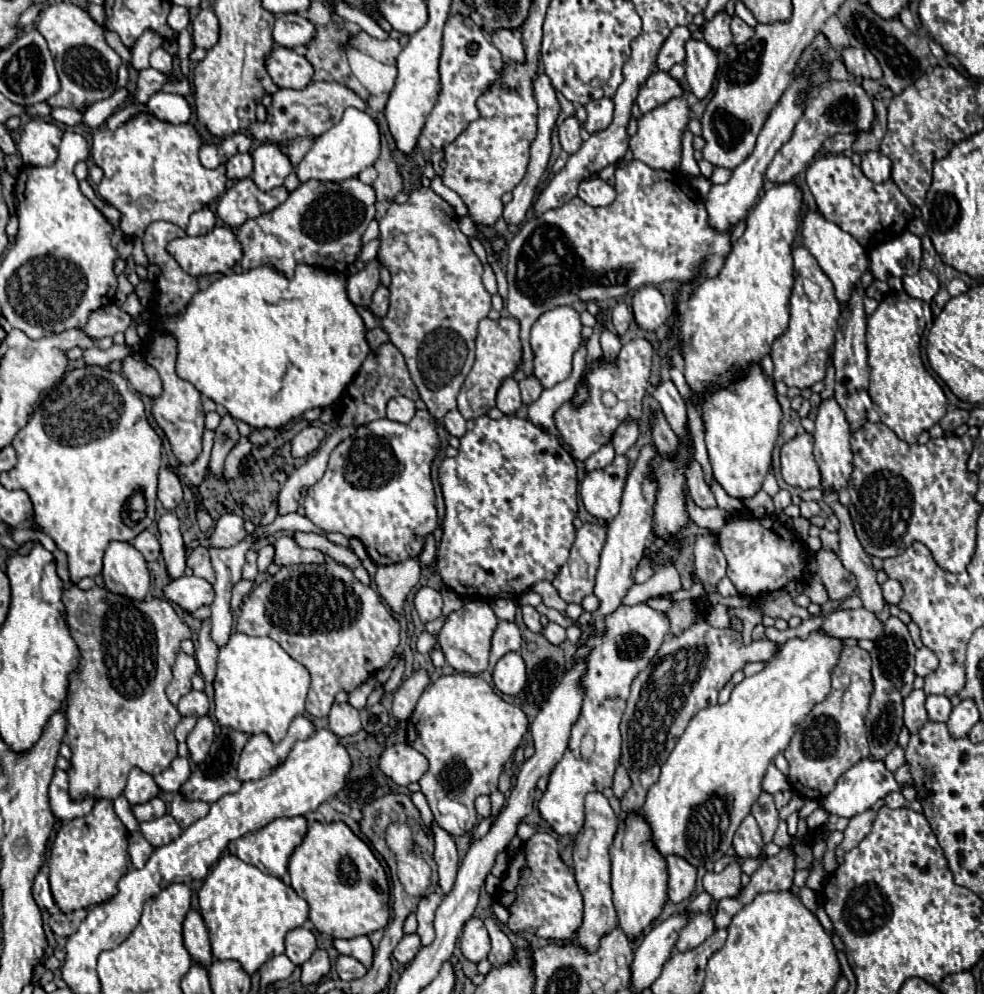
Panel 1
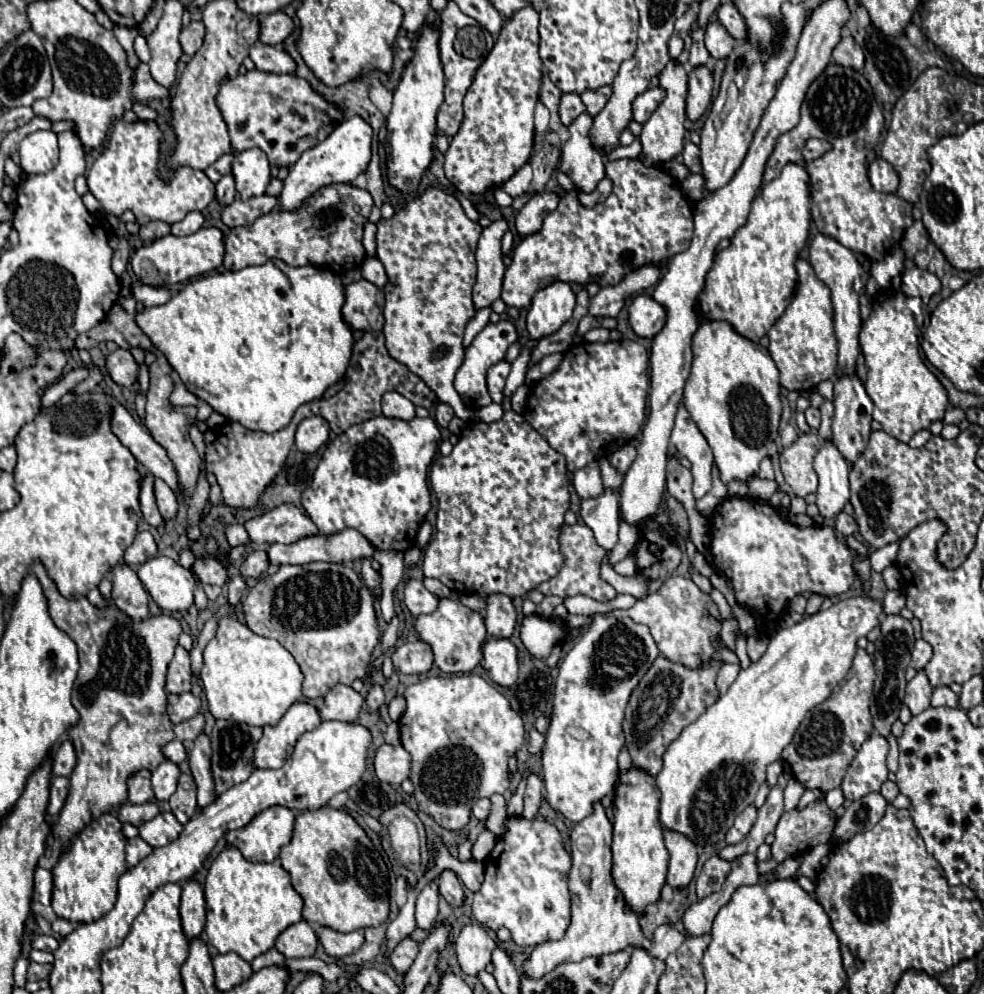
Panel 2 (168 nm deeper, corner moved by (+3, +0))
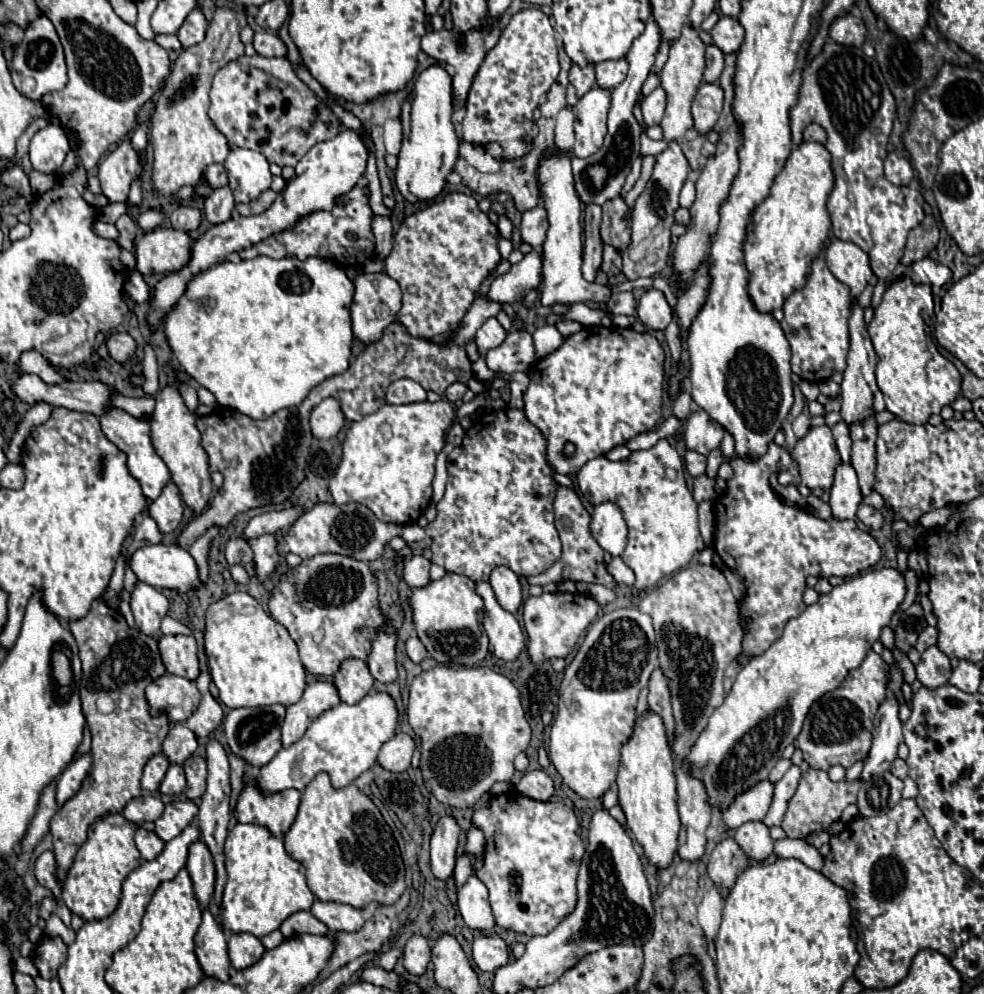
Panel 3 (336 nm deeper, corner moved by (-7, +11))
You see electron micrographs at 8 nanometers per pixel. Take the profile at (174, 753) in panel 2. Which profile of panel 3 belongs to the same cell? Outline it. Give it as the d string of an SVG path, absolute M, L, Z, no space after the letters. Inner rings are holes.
M176 723L170 727L164 745L162 745L162 755L176 765L182 765L188 757L194 755L198 743L196 743L196 735L182 723Z

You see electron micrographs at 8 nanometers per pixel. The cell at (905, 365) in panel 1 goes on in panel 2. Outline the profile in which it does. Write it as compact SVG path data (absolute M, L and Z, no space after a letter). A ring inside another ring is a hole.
M886 290L874 304L872 314L864 322L860 330L860 348L866 360L866 392L874 402L874 420L882 424L882 430L898 438L900 442L910 442L912 436L922 430L930 428L932 422L942 420L946 406L948 406L948 394L940 380L926 368L919 352L919 335L924 323L924 306L918 297L908 297L900 290Z

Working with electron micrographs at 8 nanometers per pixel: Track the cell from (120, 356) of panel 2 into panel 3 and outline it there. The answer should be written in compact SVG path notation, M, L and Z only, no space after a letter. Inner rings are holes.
M112 333L112 335L108 335L106 337L106 347L108 347L110 357L114 361L118 361L118 363L126 363L136 353L136 343L128 333Z

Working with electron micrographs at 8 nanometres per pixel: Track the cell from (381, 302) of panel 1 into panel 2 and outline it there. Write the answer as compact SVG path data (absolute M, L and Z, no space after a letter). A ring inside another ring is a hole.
M366 258L366 260L364 260L364 264L362 264L362 276L364 276L368 282L376 284L378 288L384 288L386 282L388 282L386 272L384 272L384 266L380 264L378 258Z

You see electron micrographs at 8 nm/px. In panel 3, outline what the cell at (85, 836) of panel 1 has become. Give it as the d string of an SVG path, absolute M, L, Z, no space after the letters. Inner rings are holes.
M122 813L106 815L90 827L88 839L78 849L78 855L62 885L62 901L74 915L84 921L98 921L114 913L120 903L122 883L142 861L134 843L134 831L136 825L126 821Z

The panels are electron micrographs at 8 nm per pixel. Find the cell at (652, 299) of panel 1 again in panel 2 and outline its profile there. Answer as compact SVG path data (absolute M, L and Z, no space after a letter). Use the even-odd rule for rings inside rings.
M638 294L632 300L628 314L630 314L628 320L632 330L636 332L636 336L642 336L642 338L654 338L666 320L664 308L648 294Z

